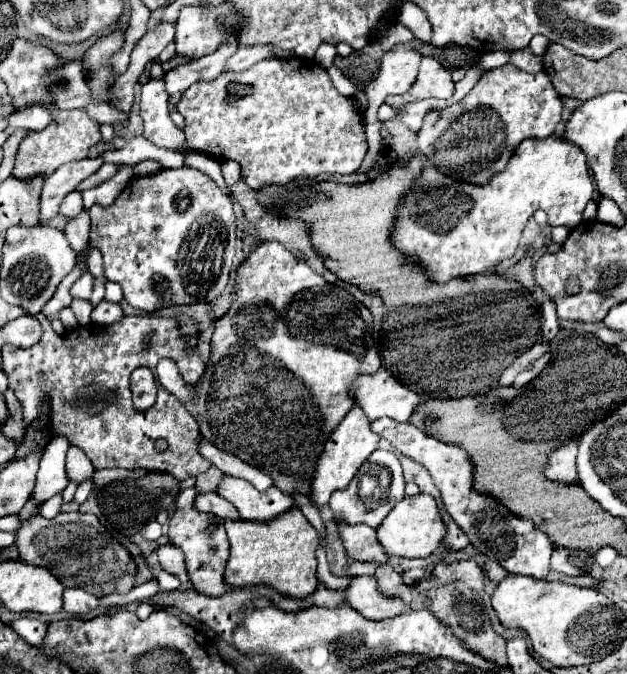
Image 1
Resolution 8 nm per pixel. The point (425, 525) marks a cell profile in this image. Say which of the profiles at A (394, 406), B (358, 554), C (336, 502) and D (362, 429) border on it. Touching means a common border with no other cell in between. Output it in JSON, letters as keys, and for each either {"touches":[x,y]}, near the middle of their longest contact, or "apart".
{"A":"apart","B":{"touches":[381,544]},"C":{"touches":[389,512]},"D":"apart"}

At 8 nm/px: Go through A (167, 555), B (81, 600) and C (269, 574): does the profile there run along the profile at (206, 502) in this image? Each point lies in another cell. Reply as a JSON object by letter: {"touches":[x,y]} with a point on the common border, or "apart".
{"A":"apart","B":"apart","C":{"touches":[232,520]}}

